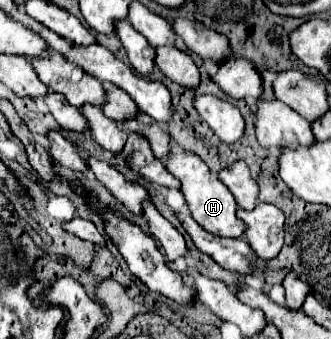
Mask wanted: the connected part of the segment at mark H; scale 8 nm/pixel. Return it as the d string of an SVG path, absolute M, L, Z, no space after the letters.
M174 150L164 164L182 182L182 194L186 196L190 214L206 232L212 232L214 236L222 236L222 238L240 238L240 236L244 236L246 226L236 216L238 204L236 204L232 192L218 180L216 174L212 174L208 170L208 166L196 154Z

